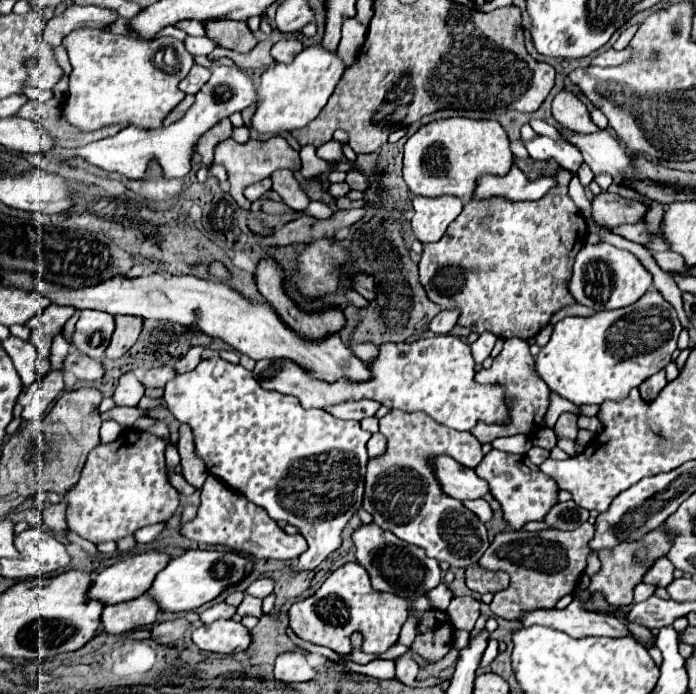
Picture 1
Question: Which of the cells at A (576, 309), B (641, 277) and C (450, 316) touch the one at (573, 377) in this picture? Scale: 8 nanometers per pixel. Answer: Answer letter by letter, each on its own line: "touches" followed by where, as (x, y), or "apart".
A: touches (573, 316)
B: touches (627, 305)
C: apart

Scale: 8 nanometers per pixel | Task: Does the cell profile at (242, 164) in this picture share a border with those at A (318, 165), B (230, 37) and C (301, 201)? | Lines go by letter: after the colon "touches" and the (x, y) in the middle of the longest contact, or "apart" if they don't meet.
A: touches (300, 160)
B: apart
C: touches (281, 169)

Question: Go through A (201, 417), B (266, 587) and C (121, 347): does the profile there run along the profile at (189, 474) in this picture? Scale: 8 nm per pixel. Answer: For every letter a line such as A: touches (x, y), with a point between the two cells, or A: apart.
A: touches (195, 447)
B: apart
C: apart

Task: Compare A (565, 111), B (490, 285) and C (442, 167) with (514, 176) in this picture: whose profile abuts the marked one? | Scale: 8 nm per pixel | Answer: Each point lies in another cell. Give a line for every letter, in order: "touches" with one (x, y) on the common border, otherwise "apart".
A: apart
B: touches (517, 201)
C: touches (488, 174)

